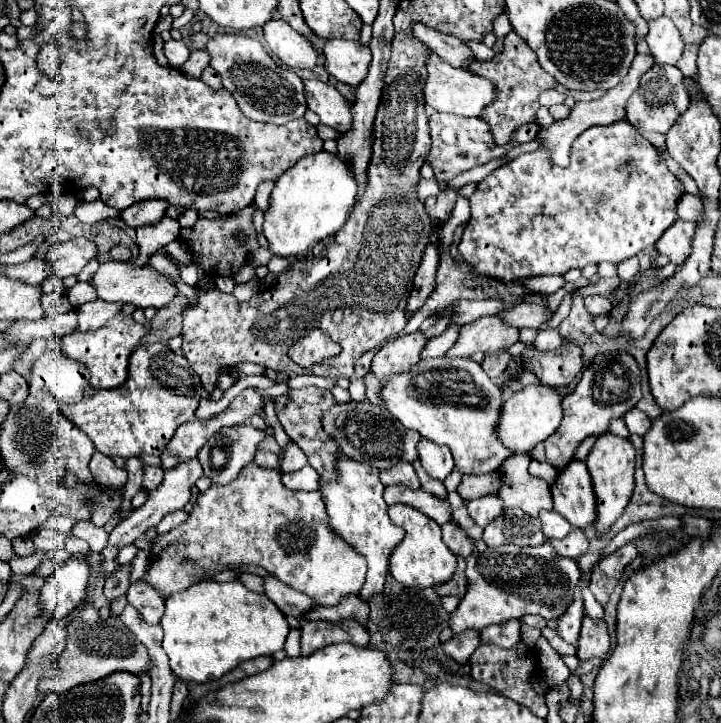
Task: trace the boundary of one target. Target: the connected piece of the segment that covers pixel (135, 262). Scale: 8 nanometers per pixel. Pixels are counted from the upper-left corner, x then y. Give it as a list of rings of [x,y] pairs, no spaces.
[[[163,217],[155,225],[143,225],[137,229],[137,243],[140,247],[140,253],[137,258],[133,258],[131,265],[133,267],[144,266],[155,251],[165,247],[167,243],[175,241],[179,237],[179,223],[171,217]]]

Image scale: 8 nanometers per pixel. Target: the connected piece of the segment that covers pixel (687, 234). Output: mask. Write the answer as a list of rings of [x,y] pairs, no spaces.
[[[677,219],[675,225],[671,225],[671,229],[667,229],[663,233],[663,237],[657,241],[655,249],[661,255],[667,255],[671,259],[671,263],[679,265],[691,253],[691,237],[693,237],[693,233],[695,233],[695,223]]]

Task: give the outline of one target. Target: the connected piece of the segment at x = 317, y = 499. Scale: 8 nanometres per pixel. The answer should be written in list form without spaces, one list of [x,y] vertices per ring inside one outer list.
[[[249,463],[245,465],[245,475],[239,475],[227,485],[211,485],[205,493],[201,493],[189,513],[189,519],[153,541],[149,567],[141,581],[157,589],[161,597],[167,599],[171,593],[179,593],[191,585],[213,579],[215,573],[225,571],[231,565],[251,563],[265,567],[285,585],[309,595],[323,607],[337,605],[341,597],[359,593],[367,571],[363,555],[355,553],[347,543],[339,539],[335,541],[327,525],[327,513],[319,491],[291,491],[281,483],[279,471],[267,471]]]

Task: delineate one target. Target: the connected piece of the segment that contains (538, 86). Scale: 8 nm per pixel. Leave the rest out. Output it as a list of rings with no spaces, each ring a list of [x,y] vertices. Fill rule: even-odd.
[[[513,31],[505,37],[505,47],[501,53],[497,53],[491,61],[475,59],[475,65],[467,65],[467,69],[479,73],[479,77],[495,85],[495,101],[491,101],[491,105],[487,107],[489,111],[483,111],[483,119],[491,125],[491,135],[495,137],[497,145],[507,145],[511,133],[517,127],[525,123],[535,123],[539,93],[555,85],[555,79],[541,69],[535,53],[531,53],[531,47]]]

